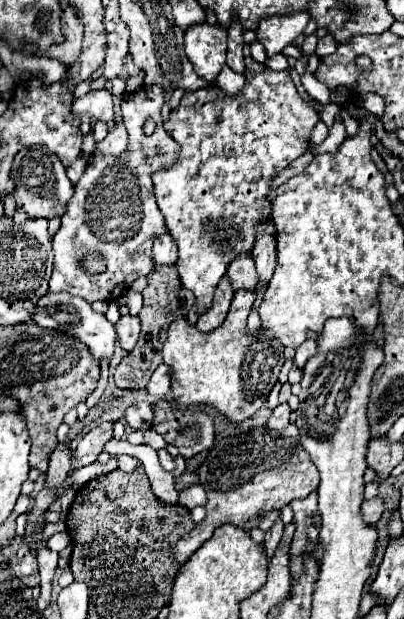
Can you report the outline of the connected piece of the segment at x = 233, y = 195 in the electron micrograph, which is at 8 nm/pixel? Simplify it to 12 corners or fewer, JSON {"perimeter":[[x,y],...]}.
{"perimeter":[[249,57],[185,93],[153,173],[199,313],[319,115]]}

